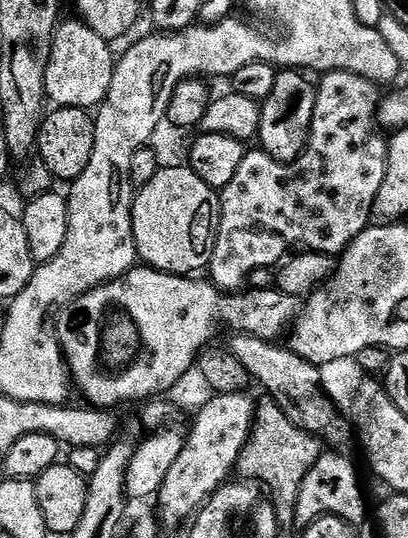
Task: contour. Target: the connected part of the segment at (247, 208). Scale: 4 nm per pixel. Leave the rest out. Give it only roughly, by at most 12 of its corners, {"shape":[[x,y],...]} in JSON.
{"shape":[[328,72],[293,162],[247,151],[208,276],[341,254],[388,175],[379,85]]}

